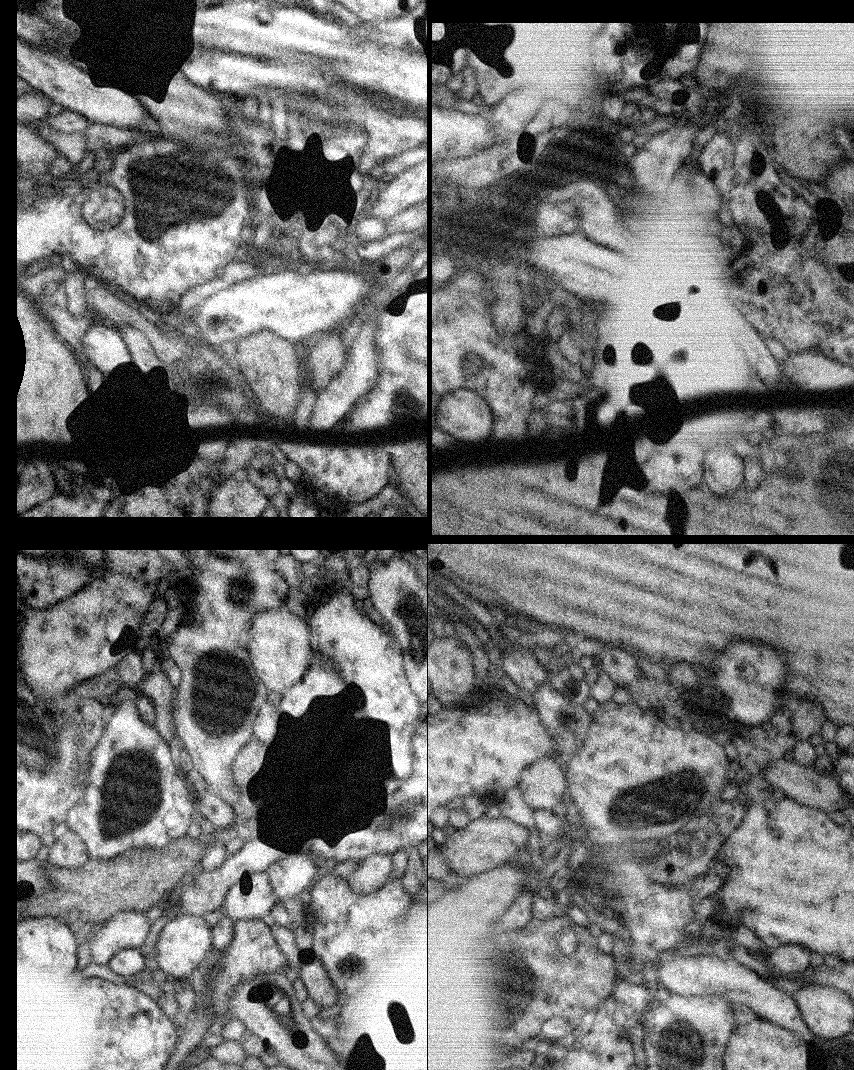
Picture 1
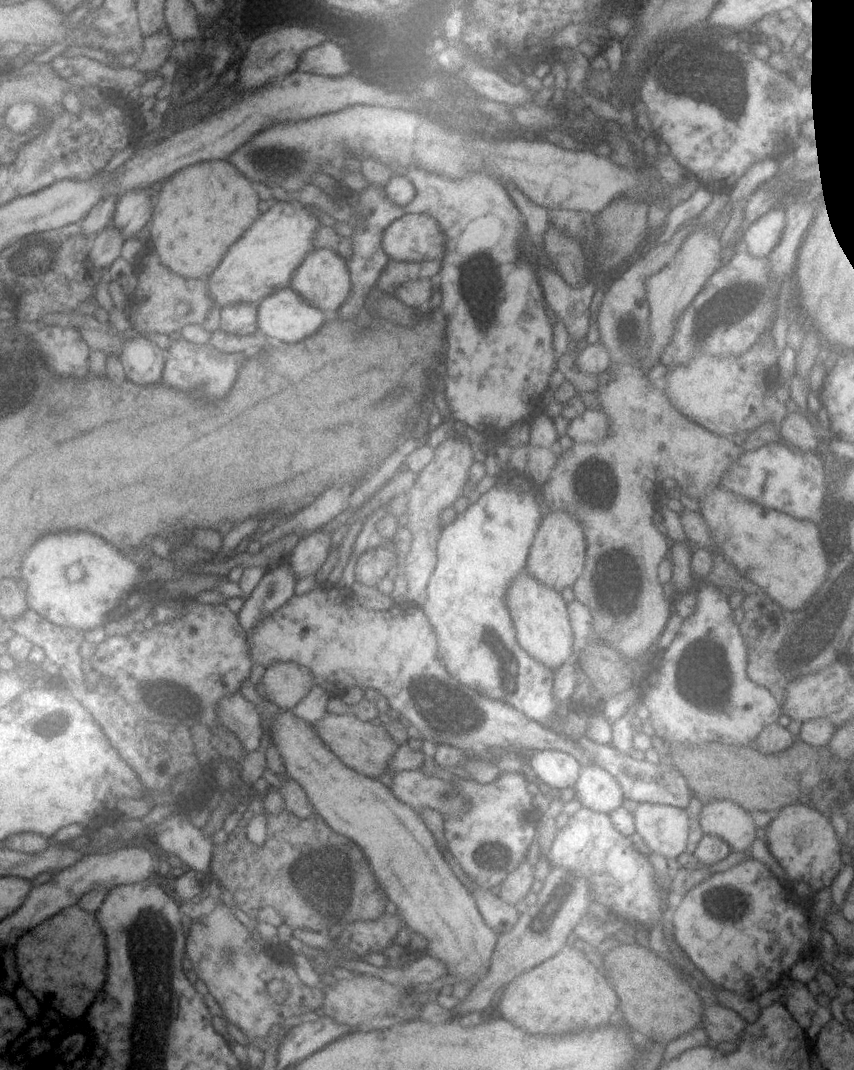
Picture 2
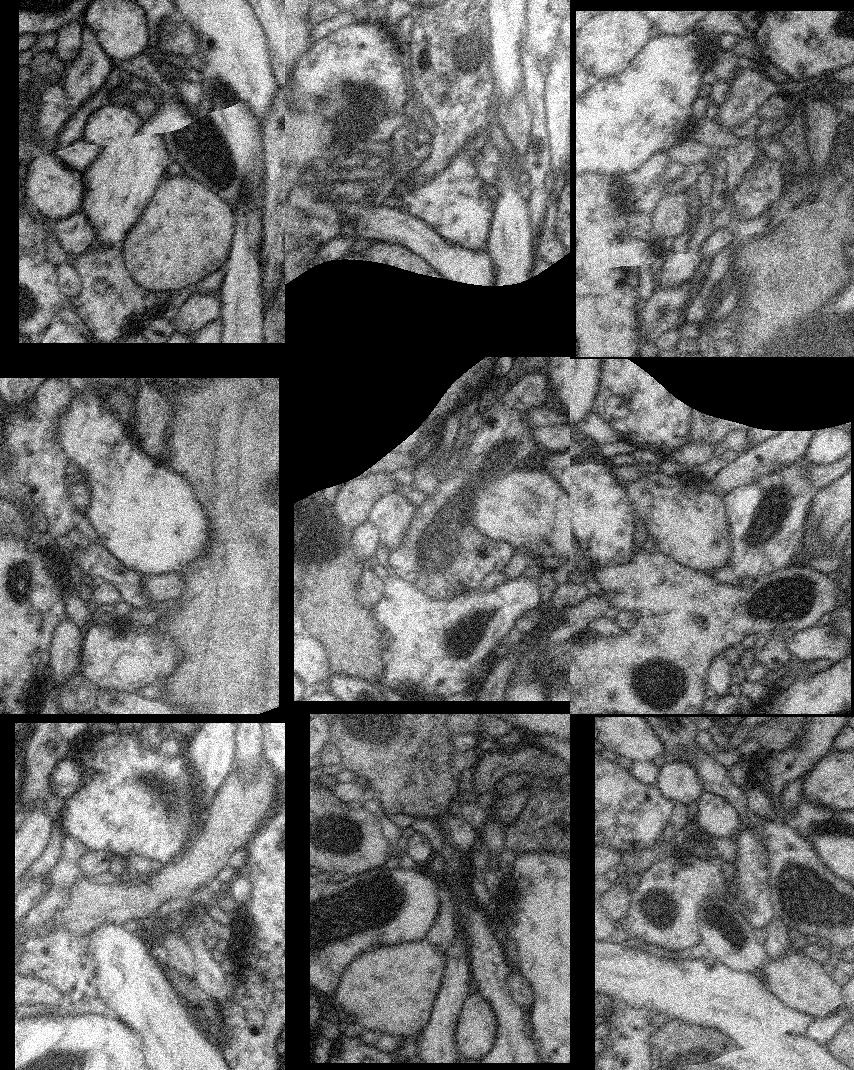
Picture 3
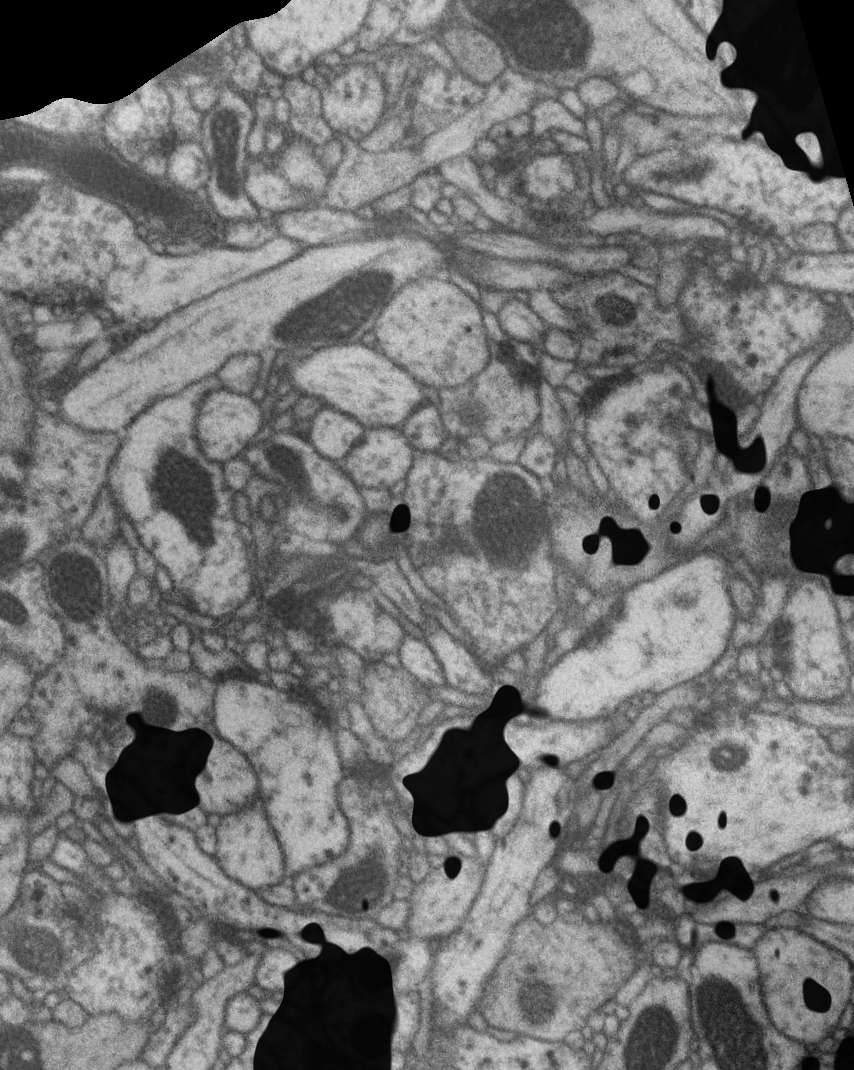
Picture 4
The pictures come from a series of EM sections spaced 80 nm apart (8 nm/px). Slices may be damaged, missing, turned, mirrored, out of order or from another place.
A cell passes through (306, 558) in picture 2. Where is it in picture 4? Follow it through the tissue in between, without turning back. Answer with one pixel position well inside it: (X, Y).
(417, 659)

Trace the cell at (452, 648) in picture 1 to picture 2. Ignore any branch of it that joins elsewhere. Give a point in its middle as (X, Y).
(373, 567)

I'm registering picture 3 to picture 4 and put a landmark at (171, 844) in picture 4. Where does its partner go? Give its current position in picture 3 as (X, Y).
(539, 688)

